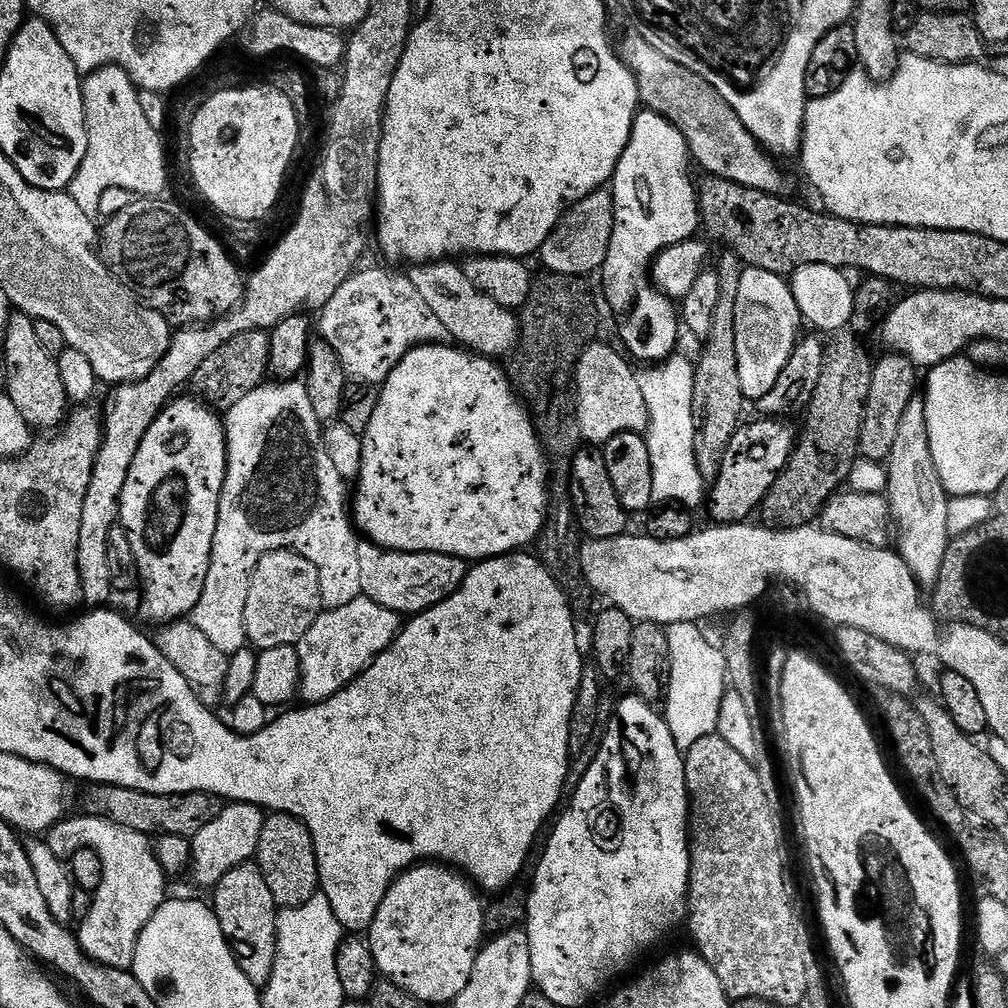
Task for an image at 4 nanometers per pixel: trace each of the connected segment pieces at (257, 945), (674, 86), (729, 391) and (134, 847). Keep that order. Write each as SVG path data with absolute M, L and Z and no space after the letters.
M255 862L234 866L234 870L230 870L230 874L216 884L211 896L210 907L216 913L222 934L228 939L242 974L246 974L254 985L268 984L276 957L278 909L274 894L270 894L270 886L266 886L266 878L262 878L262 870Z
M632 32L618 40L621 60L636 75L643 107L662 114L671 124L678 126L678 130L682 130L693 161L699 167L701 164L705 173L754 190L783 193L784 176L776 165L779 163L758 143L754 134L742 126L742 118L738 118L738 114L722 98L719 87L708 77L694 74L694 70L674 62L674 58L666 58L653 41L644 36Z
M735 252L723 253L720 265L715 265L722 295L714 310L714 326L703 341L704 353L695 361L694 410L696 411L696 457L700 479L704 482L715 481L720 473L722 458L730 438L734 438L737 428L741 427L740 415L744 412L746 401L742 394L742 382L738 382L738 337L734 335L734 309L738 307L738 282L742 282L745 265Z
M71 816L48 829L46 842L50 850L65 862L83 848L94 850L102 858L102 886L93 895L89 916L78 924L80 949L99 964L131 969L138 938L166 899L166 874L156 857L153 841L141 832L126 830L126 826L118 826L106 818Z

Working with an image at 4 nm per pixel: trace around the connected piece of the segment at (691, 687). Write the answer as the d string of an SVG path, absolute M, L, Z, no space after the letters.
M699 623L694 624L669 624L667 625L666 631L668 634L668 641L670 642L670 682L668 683L668 694L666 697L666 705L668 704L668 709L663 709L662 715L665 720L667 720L670 726L670 734L674 734L674 742L680 749L686 750L690 746L694 746L694 742L698 742L702 738L713 735L716 732L716 727L718 726L718 709L722 707L722 698L724 697L726 691L726 685L729 683L728 672L727 672L727 662L724 657L723 651L719 647L716 648L711 644L710 641L704 637L704 632Z

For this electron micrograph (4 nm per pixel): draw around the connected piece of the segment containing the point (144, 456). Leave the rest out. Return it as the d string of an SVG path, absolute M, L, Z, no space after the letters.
M199 398L180 399L173 399L162 408L150 430L146 430L120 499L119 523L130 538L138 584L141 589L144 587L140 612L155 626L191 617L194 606L198 606L202 586L206 586L214 530L218 530L218 506L228 465L228 443L221 413Z

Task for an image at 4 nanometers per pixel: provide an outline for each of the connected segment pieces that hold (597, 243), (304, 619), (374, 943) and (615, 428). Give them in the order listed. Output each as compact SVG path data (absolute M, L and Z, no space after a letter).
M601 190L582 198L572 208L564 213L563 218L554 226L550 238L540 247L538 259L545 264L545 269L554 274L566 274L588 278L591 272L599 273L606 262L606 254L610 254L610 238L614 234L614 198L611 191Z
M271 552L256 564L244 603L244 631L247 643L257 650L297 645L314 626L324 603L318 586L318 570L296 552Z
M425 862L406 869L389 886L388 893L382 898L382 906L378 906L378 914L374 914L374 922L366 933L377 973L425 1005L455 1001L456 996L466 990L476 955L486 940L486 904L485 901L480 901L479 895L481 893L476 885L467 876L439 862Z
M593 342L581 352L580 361L576 364L576 379L574 381L580 434L592 446L602 446L610 438L623 432L644 434L648 430L648 406L640 389L640 377L637 369L632 369L631 366L633 367L633 365L623 355L620 357L610 345L600 343Z

